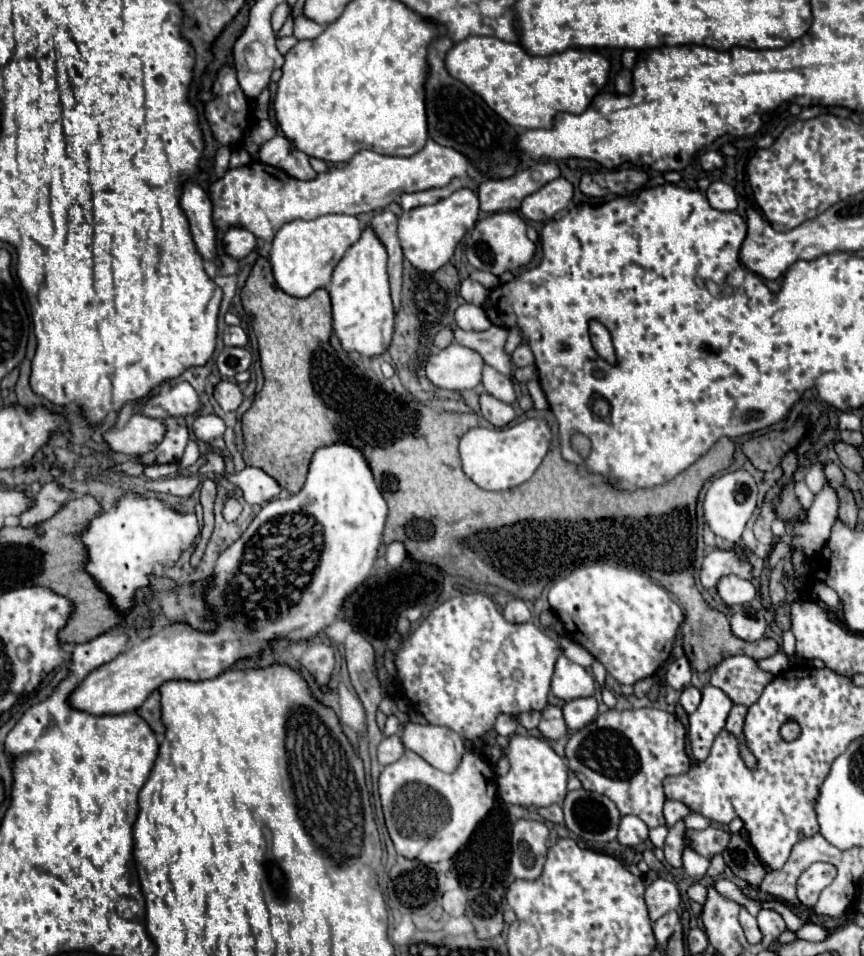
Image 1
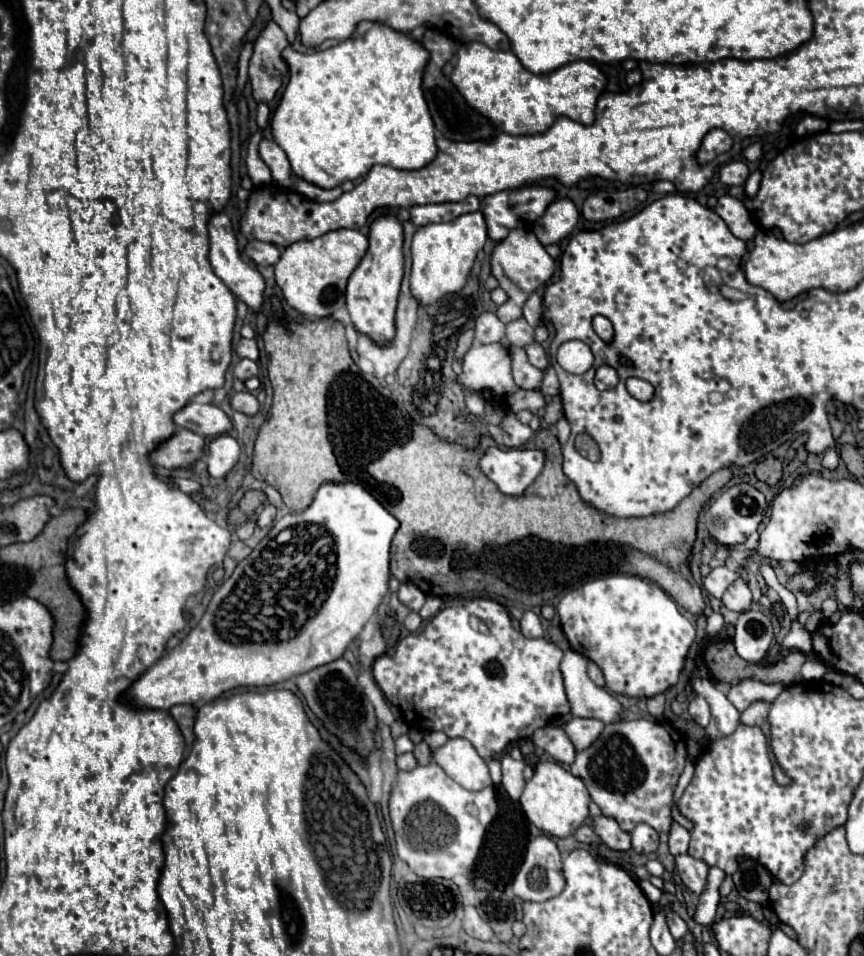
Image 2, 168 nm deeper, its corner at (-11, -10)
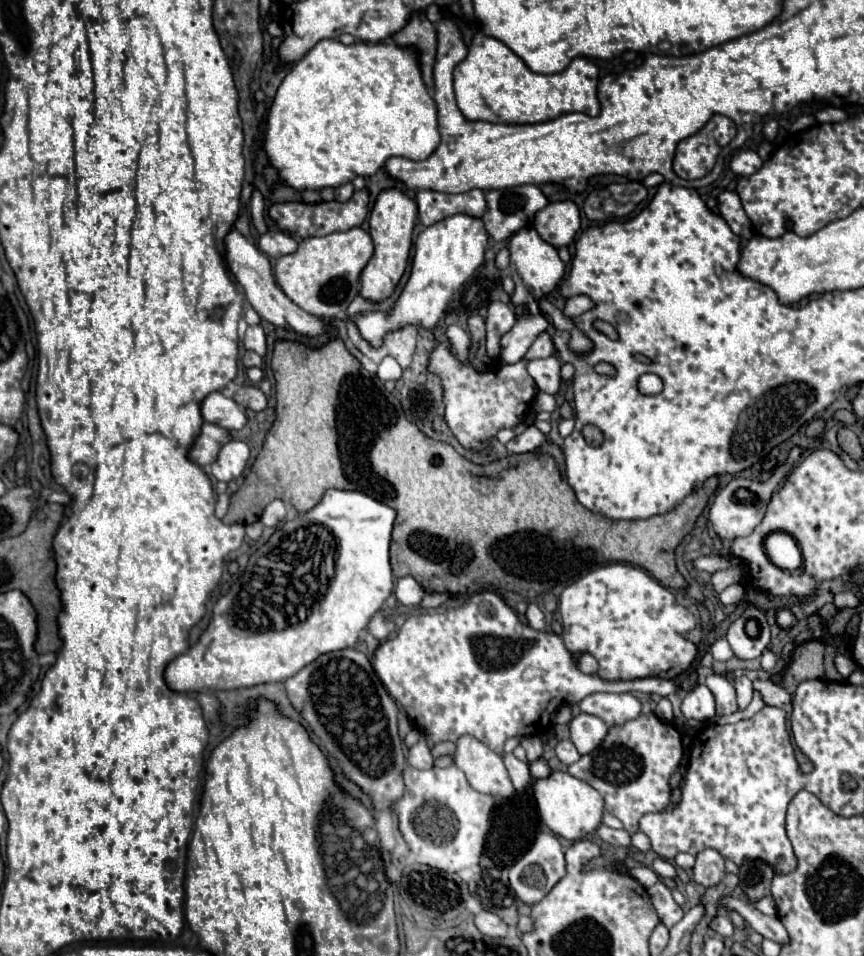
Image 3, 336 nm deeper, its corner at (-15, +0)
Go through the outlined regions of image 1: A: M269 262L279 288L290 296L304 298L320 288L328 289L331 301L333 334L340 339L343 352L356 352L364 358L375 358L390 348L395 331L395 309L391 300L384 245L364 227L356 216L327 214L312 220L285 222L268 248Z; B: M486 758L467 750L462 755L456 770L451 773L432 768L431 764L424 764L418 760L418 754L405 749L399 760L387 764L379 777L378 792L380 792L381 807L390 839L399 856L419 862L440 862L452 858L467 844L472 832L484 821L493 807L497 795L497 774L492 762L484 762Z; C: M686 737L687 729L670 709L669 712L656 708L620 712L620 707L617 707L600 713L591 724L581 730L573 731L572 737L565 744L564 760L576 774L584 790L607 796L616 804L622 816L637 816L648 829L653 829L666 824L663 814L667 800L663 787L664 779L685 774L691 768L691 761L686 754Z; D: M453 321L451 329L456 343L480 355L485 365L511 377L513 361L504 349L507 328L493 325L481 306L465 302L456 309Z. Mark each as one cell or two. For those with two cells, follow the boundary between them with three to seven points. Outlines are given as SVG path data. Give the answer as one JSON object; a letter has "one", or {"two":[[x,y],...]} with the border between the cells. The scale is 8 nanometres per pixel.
{"A":{"two":[[364,227],[360,237],[343,254],[331,271],[328,288]]},"B":"one","C":"one","D":{"two":[[454,324],[461,329],[474,331],[481,331],[492,325]]}}

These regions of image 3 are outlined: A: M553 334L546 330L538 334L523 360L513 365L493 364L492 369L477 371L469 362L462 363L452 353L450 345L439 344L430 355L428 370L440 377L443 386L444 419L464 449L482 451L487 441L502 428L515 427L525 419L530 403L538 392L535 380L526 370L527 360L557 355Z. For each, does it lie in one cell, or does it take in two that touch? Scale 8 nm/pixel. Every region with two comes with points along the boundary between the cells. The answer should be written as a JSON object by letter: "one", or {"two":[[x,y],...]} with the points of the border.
{"A":"one"}

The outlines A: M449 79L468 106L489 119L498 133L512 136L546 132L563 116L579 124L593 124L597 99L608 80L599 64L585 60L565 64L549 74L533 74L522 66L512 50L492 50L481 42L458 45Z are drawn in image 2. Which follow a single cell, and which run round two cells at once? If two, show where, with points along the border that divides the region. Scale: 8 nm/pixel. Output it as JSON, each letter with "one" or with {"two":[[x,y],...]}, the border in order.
{"A":"one"}

